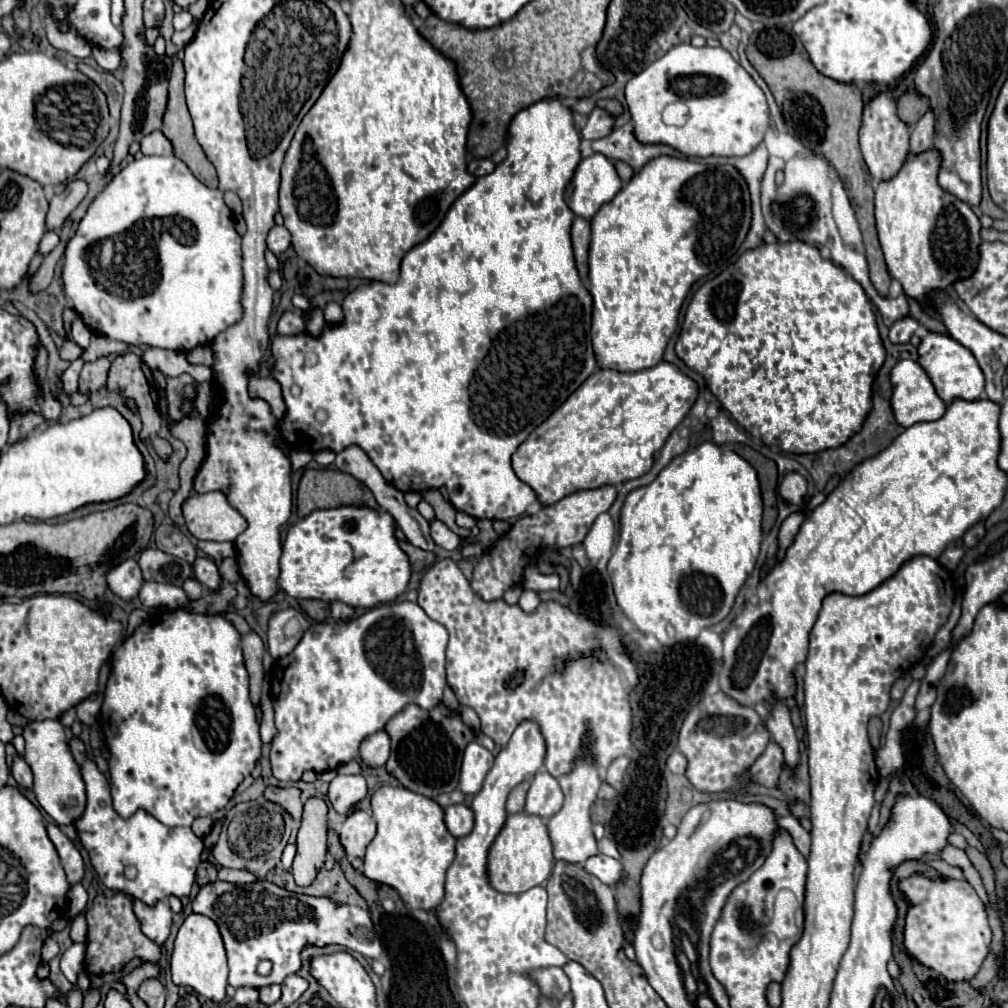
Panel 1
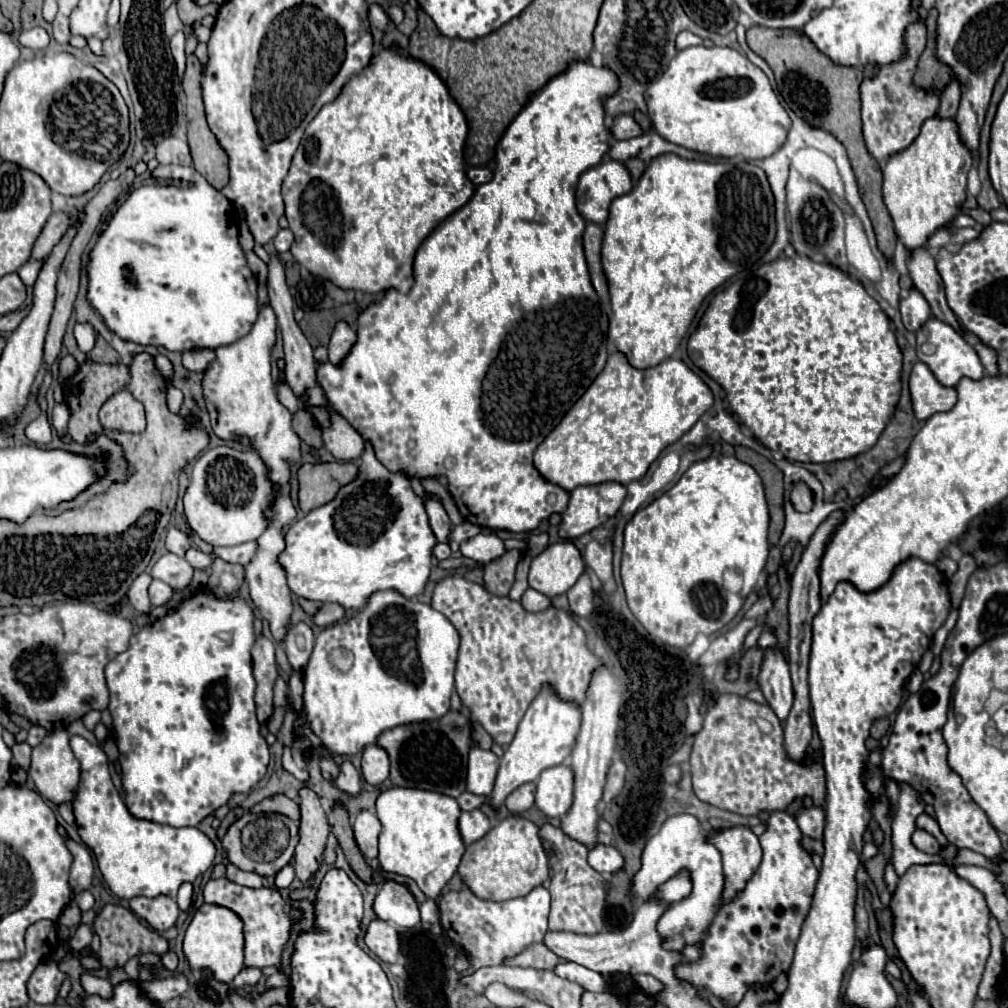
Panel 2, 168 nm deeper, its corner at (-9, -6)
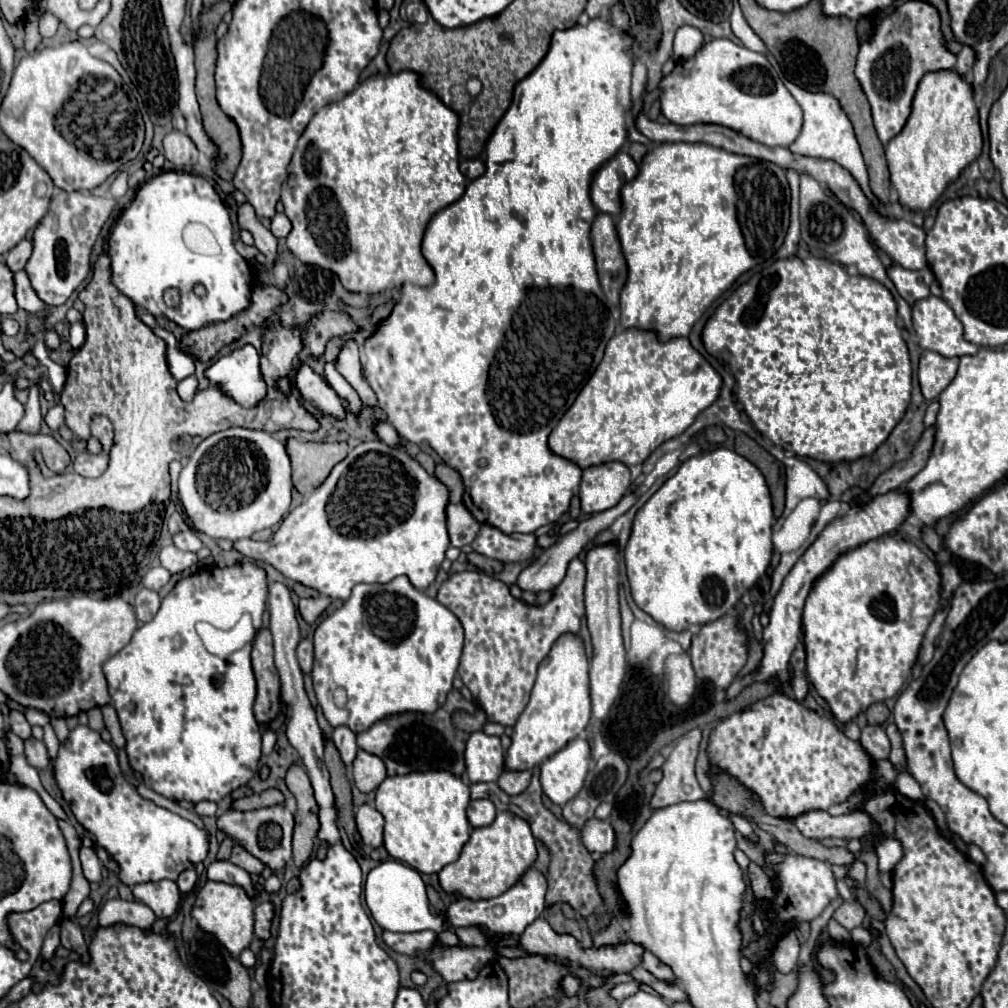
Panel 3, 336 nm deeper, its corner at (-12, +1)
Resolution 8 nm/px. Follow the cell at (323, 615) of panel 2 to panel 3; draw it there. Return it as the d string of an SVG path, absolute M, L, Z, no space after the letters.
M317 596L317 598L301 598L297 608L299 608L301 618L305 622L313 624L329 604L331 604L331 598L329 596Z

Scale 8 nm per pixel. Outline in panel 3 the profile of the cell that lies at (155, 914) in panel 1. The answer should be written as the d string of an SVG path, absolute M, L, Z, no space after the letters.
M173 880L135 884L133 896L135 900L147 904L159 918L171 918L181 902L181 892Z

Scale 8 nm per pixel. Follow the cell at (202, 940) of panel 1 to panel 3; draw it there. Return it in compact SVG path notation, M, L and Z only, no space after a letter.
M207 880L207 884L197 894L197 900L195 900L195 906L193 906L193 918L197 920L197 924L205 932L213 932L217 936L217 940L235 958L239 958L239 954L249 946L249 942L253 938L253 922L255 922L253 910L255 910L255 906L241 886Z

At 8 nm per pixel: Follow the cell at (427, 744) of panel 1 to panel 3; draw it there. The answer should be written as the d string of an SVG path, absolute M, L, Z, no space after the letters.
M451 690L447 696L447 702L431 712L403 712L403 714L393 714L387 716L379 722L375 722L369 730L357 734L357 746L369 754L379 756L385 766L389 776L397 774L409 774L409 772L425 772L425 770L449 770L455 776L461 776L465 772L465 742L469 738L467 732L457 730L453 726L453 712L455 710L465 710L469 714L475 712L473 702L467 702L459 690Z

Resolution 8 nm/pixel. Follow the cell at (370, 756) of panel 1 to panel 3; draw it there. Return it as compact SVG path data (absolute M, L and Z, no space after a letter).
M363 750L357 752L357 758L353 760L351 770L353 770L353 782L361 792L375 790L387 776L383 760L379 760L377 756L371 756L369 752L363 752Z

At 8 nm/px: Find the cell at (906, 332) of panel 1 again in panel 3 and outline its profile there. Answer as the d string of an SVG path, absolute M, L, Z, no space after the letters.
M893 262L887 268L887 276L895 284L899 296L903 296L909 304L929 296L929 284L933 282L933 272L929 268L907 270L907 268Z

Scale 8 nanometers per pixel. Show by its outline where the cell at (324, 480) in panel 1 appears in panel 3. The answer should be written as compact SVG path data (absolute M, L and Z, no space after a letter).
M287 438L285 448L293 466L293 486L301 494L315 490L349 450L345 442L299 442L297 438Z

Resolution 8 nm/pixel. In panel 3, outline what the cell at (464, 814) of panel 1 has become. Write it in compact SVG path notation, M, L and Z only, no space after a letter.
M471 800L469 808L467 808L467 818L471 822L471 826L479 828L479 826L487 826L495 820L495 804L491 804L491 800Z

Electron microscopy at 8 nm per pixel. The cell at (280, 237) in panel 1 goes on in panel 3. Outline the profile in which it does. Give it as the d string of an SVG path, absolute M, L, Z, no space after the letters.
M275 214L271 218L271 232L275 238L285 238L291 232L291 222L285 214Z

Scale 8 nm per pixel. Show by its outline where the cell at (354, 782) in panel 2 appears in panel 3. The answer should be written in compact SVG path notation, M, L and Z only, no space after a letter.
M337 726L333 728L333 734L331 734L337 750L341 752L341 758L345 762L345 766L351 766L355 756L357 756L357 744L355 744L355 734L347 728L347 726Z

